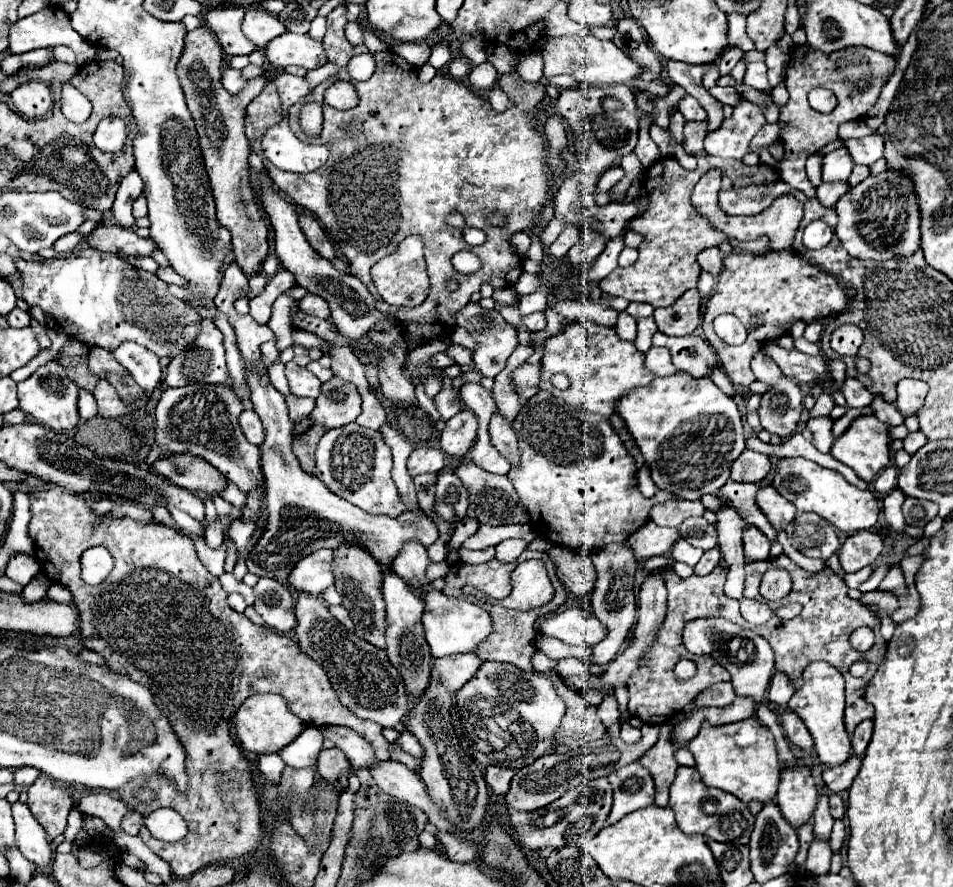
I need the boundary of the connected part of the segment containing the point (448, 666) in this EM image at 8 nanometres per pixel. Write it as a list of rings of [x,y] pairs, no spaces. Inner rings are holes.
[[[464,653],[464,655],[452,655],[452,657],[442,657],[434,661],[434,667],[440,673],[440,681],[450,687],[450,691],[458,691],[462,685],[466,685],[482,667],[482,659],[474,653]]]

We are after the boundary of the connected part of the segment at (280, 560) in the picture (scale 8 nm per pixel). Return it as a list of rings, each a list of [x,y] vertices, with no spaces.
[[[246,373],[246,381],[252,389],[252,403],[254,411],[260,415],[266,427],[266,439],[262,447],[262,469],[266,481],[266,507],[268,507],[268,521],[264,533],[252,547],[246,565],[248,571],[258,577],[270,577],[276,581],[286,581],[294,563],[304,559],[306,555],[314,553],[316,549],[328,547],[338,549],[340,545],[356,545],[370,555],[380,565],[392,565],[398,551],[404,547],[406,541],[418,541],[424,547],[430,547],[438,539],[436,525],[422,513],[422,511],[408,511],[398,517],[386,515],[370,515],[342,497],[334,495],[324,487],[322,481],[304,473],[294,459],[290,443],[294,437],[294,423],[288,419],[284,395],[280,395],[266,373]]]

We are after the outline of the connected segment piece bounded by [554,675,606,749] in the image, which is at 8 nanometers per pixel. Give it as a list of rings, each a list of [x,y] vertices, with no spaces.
[[[554,675],[554,685],[558,695],[566,703],[566,715],[556,733],[556,745],[564,743],[570,749],[576,749],[580,745],[586,745],[588,741],[602,739],[606,727],[598,719],[596,707],[592,707],[582,693],[576,693],[566,687],[558,675]]]

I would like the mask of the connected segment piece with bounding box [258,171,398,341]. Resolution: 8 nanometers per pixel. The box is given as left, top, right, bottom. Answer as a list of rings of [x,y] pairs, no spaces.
[[[262,171],[258,175],[260,179],[260,201],[262,201],[262,207],[272,223],[272,229],[274,229],[274,241],[276,241],[276,255],[280,257],[282,261],[282,267],[288,269],[294,277],[296,277],[296,285],[308,289],[310,293],[314,295],[320,295],[322,299],[328,301],[330,305],[330,311],[332,311],[332,321],[336,325],[336,329],[356,341],[356,339],[362,339],[370,329],[374,329],[374,325],[378,321],[386,321],[386,319],[394,319],[398,321],[396,315],[386,315],[382,311],[376,309],[374,305],[374,297],[368,293],[368,289],[364,287],[364,283],[360,283],[354,275],[346,275],[346,273],[340,273],[334,269],[334,265],[330,261],[326,261],[324,257],[320,257],[312,247],[310,243],[306,241],[300,225],[298,225],[298,213],[296,209],[284,201],[280,197],[280,193],[272,187],[272,181],[268,179],[268,175]]]

